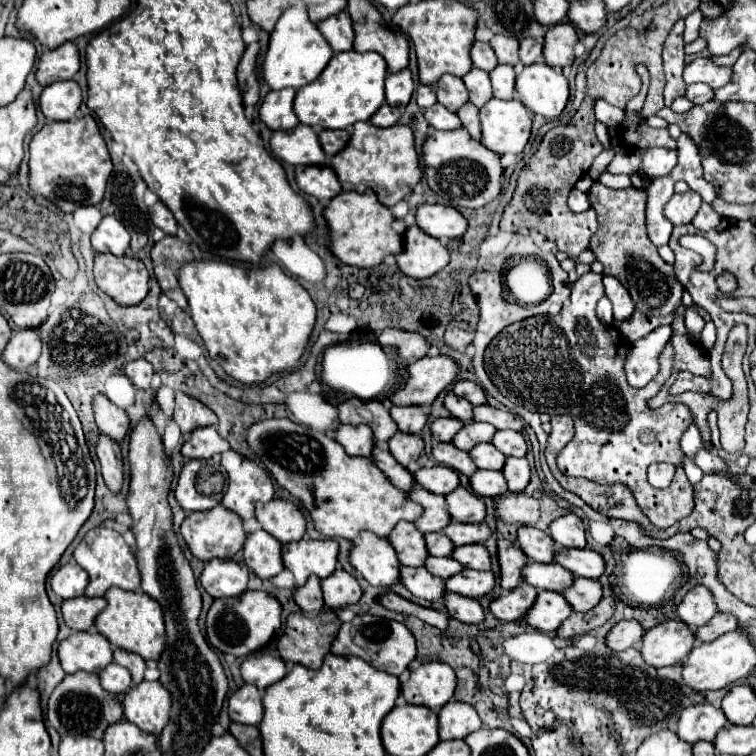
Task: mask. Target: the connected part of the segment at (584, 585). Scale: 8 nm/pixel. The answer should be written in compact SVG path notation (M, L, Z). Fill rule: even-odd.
M576 578L572 586L568 586L562 596L566 602L576 610L576 612L588 612L600 602L602 596L602 586L598 580L588 580L588 578Z

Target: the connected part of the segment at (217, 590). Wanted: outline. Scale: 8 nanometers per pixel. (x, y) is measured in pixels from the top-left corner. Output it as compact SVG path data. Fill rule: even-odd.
M210 560L204 564L200 584L212 598L240 596L248 586L248 568L236 560Z

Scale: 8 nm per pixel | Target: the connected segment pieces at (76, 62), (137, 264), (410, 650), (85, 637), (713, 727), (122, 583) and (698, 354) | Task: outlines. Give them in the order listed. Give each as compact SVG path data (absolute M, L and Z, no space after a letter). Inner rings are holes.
M66 42L54 50L42 52L36 66L36 80L40 86L54 84L58 80L72 80L80 70L80 56L74 42Z
M106 252L94 258L96 286L122 306L134 306L146 298L148 278L144 262L132 256L114 256ZM142 288L146 294L142 294Z
M360 614L360 616L354 616L354 620L344 622L340 626L340 632L334 638L330 652L338 656L360 656L372 668L382 670L382 672L390 672L390 670L404 672L408 664L416 658L416 642L414 642L412 632L404 624L386 620L386 618L376 618L370 614Z
M96 630L72 632L58 644L58 658L66 674L78 670L98 674L112 662L112 644Z
M696 704L688 706L678 720L678 738L686 740L688 744L696 744L700 740L712 742L716 732L726 724L726 718L722 716L720 708L714 708L712 704Z
M92 528L80 540L74 550L74 560L88 572L90 582L86 586L86 596L104 596L108 588L118 586L122 590L138 590L140 588L140 572L136 568L136 558L132 556L130 546L124 538L110 528Z
M674 334L670 338L670 344L674 348L674 366L672 366L672 374L670 378L664 382L662 390L650 400L650 408L658 408L666 402L666 394L668 394L668 388L670 384L676 380L678 372L680 370L688 370L692 374L698 374L698 376L710 376L710 360L708 360L708 352L694 344L688 336L682 336L682 334Z

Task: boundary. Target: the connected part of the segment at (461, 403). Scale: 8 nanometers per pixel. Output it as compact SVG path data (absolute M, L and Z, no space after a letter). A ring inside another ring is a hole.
M448 392L446 398L444 398L444 406L458 420L462 420L462 422L470 422L472 420L472 404L468 400L458 398L456 394Z

